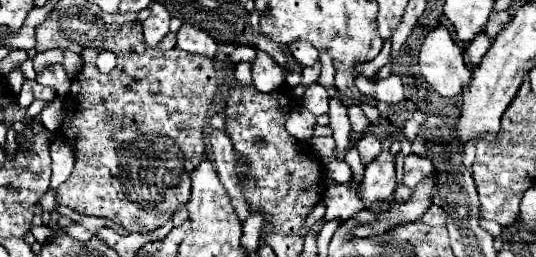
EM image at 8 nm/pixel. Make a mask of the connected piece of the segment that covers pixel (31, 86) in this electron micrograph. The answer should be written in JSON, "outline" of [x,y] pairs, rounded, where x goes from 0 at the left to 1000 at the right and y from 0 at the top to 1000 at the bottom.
{"outline":[[[45,307],[45,331],[41,331],[41,354],[30,385],[30,401],[37,416],[52,416],[63,385],[78,385],[78,393],[93,393],[104,377],[104,354],[97,339],[82,339],[67,315],[56,315],[56,307]]]}

